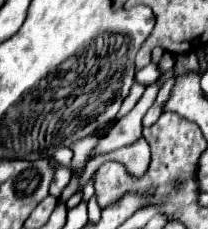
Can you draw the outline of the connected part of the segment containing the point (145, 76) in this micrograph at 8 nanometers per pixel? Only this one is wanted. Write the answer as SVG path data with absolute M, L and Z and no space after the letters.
M149 64L147 68L137 70L135 80L137 80L137 82L141 82L141 84L151 84L151 82L155 82L159 76L161 76L161 72L159 72L157 64Z

